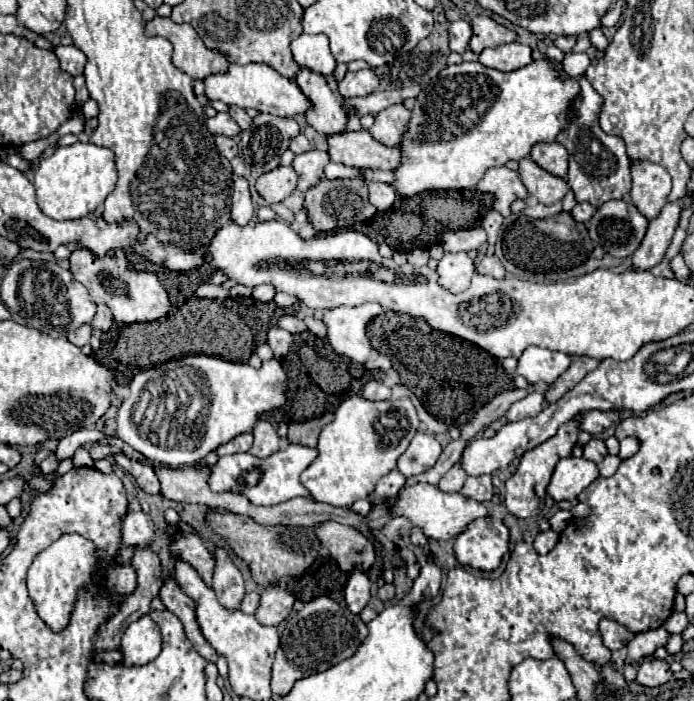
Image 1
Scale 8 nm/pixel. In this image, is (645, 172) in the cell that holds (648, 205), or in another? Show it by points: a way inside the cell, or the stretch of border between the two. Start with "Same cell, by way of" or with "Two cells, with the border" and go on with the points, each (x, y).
Same cell, by way of (648, 189)

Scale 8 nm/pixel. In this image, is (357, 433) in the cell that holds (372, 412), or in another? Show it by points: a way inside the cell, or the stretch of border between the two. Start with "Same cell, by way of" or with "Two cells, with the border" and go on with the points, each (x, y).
Same cell, by way of (363, 423)

